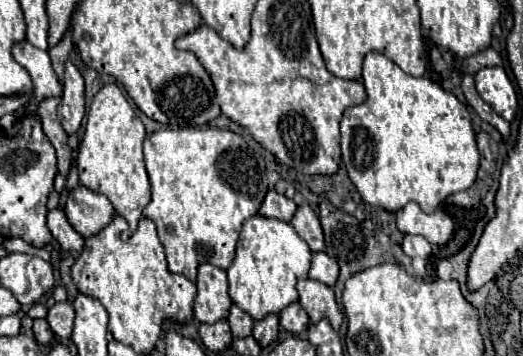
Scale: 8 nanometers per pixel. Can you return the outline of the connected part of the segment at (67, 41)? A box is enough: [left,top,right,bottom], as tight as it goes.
[49,31,73,83]

